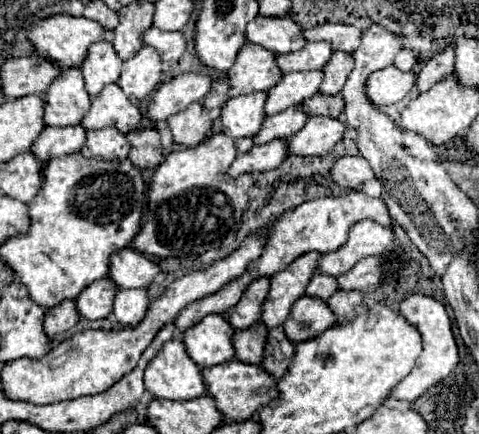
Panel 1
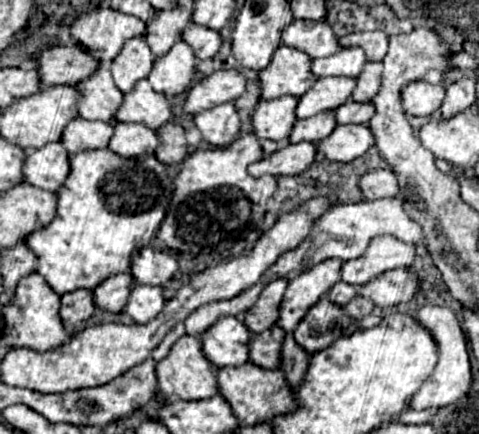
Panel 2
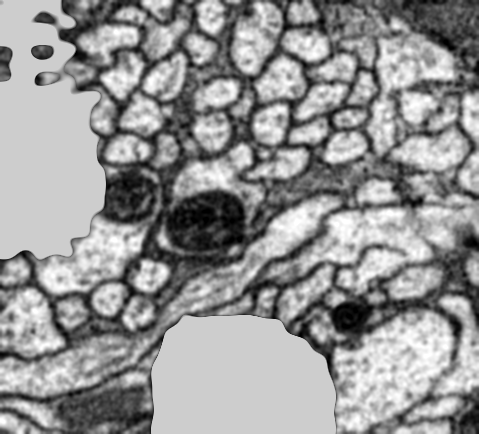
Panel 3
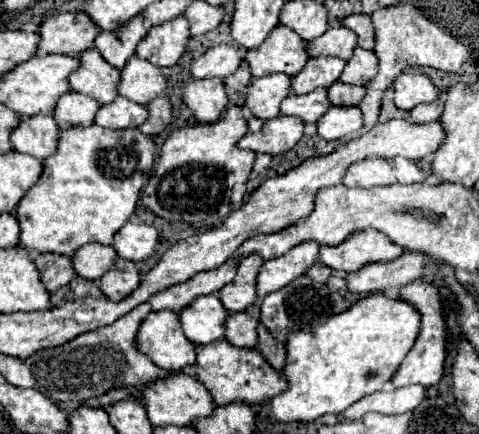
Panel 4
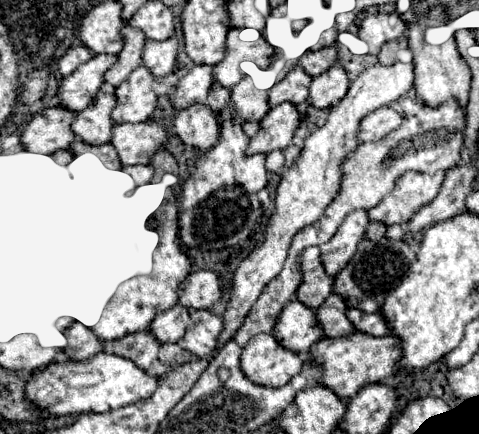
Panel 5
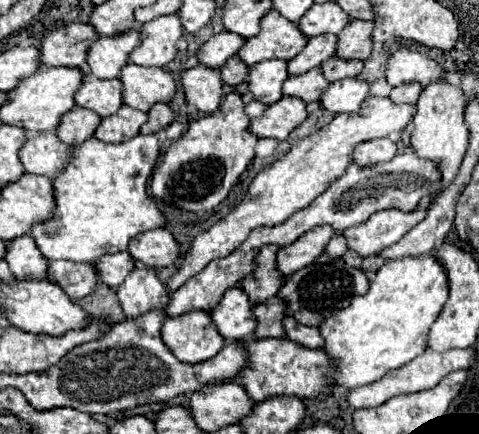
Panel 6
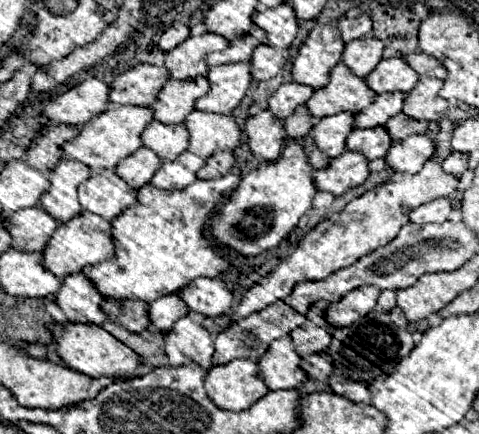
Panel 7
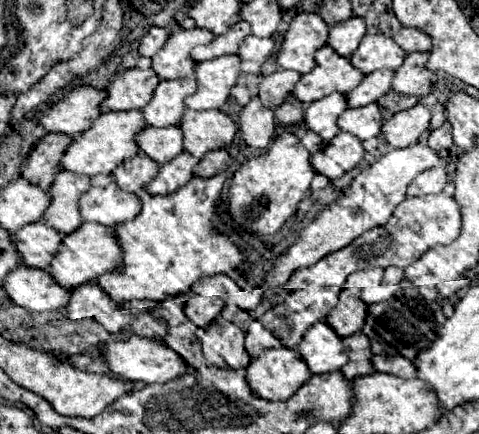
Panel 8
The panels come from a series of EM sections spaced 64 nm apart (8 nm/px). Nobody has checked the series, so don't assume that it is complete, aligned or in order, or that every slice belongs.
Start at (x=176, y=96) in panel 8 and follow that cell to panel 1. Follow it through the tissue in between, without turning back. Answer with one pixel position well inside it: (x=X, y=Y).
(x=103, y=67)

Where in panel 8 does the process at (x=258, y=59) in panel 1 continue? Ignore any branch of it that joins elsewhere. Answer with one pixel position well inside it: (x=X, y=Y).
(x=335, y=75)

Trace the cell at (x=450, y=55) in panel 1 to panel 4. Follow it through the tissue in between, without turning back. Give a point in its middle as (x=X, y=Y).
(x=427, y=112)

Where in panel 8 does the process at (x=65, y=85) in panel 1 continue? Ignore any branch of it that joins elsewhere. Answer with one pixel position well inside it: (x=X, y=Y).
(x=160, y=145)

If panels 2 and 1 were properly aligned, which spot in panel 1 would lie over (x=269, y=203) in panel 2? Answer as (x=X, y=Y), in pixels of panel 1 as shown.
(x=250, y=200)

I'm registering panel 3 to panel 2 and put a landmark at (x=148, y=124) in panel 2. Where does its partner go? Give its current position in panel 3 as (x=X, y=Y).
(x=137, y=131)

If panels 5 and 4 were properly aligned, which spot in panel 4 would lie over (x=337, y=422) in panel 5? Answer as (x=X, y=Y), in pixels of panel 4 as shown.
(x=205, y=424)

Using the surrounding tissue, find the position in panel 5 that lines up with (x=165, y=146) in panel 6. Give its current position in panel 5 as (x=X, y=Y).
(x=183, y=190)

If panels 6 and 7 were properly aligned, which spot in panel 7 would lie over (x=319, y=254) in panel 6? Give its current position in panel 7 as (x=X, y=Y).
(x=363, y=311)

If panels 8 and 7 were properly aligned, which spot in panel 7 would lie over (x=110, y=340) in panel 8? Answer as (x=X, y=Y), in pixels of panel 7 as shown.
(x=78, y=336)

